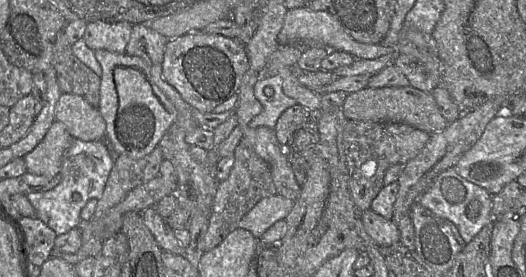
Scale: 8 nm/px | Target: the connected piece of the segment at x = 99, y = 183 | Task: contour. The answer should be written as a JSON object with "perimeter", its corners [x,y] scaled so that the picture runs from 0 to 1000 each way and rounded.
{"perimeter":[[[137,502],[116,588],[116,653],[97,686],[63,693],[49,704],[67,755],[67,776],[106,845],[118,848],[154,805],[152,769],[171,718],[194,708],[209,617],[217,592],[217,556],[200,505],[156,509]]]}

